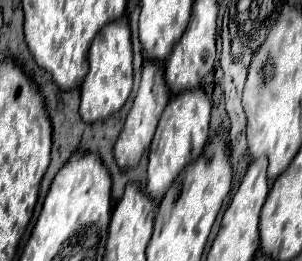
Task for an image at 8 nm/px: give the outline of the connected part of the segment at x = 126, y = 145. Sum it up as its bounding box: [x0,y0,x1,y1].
[114,61,170,169]

